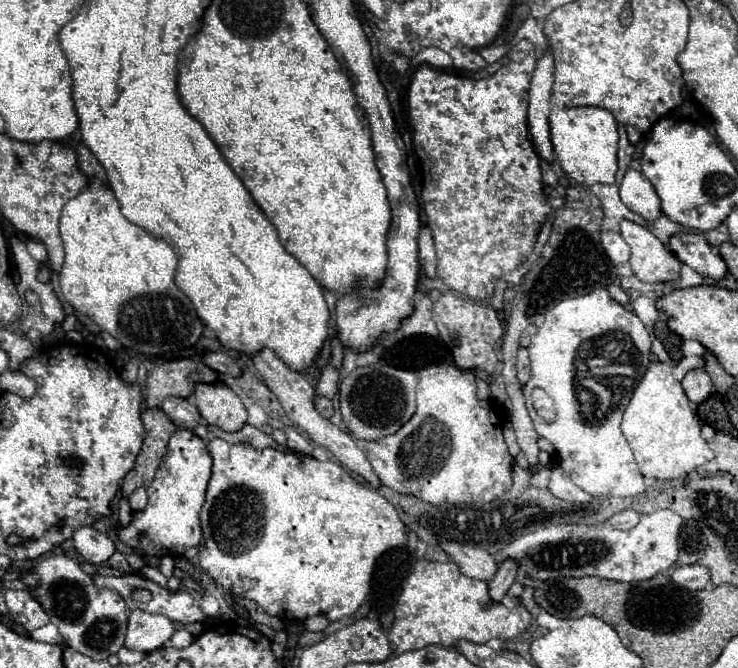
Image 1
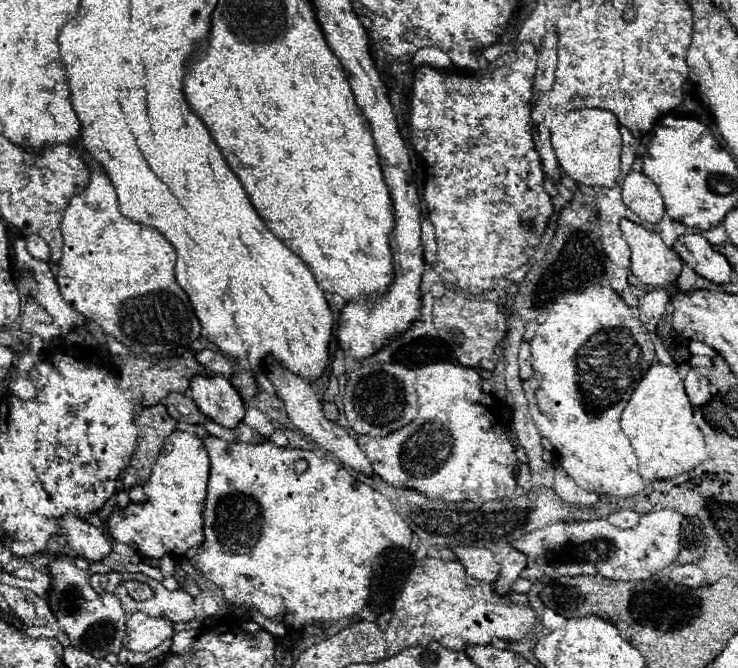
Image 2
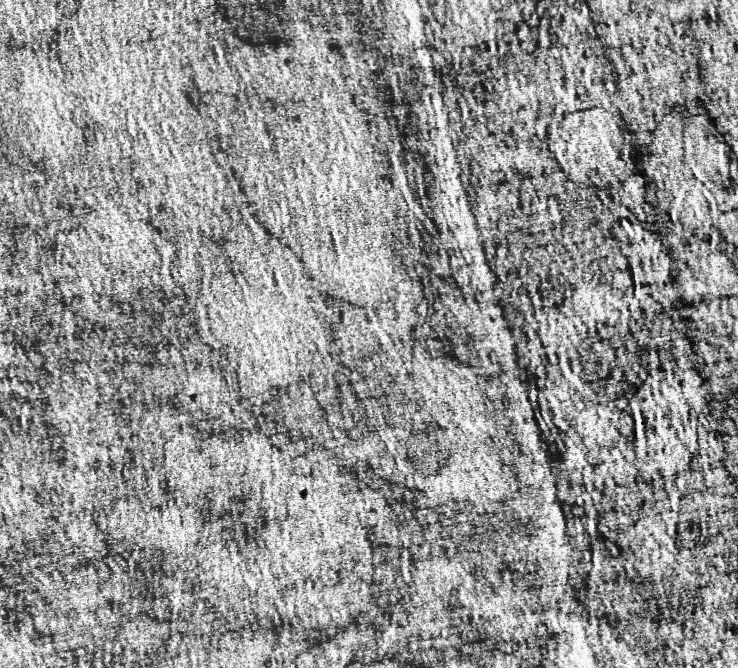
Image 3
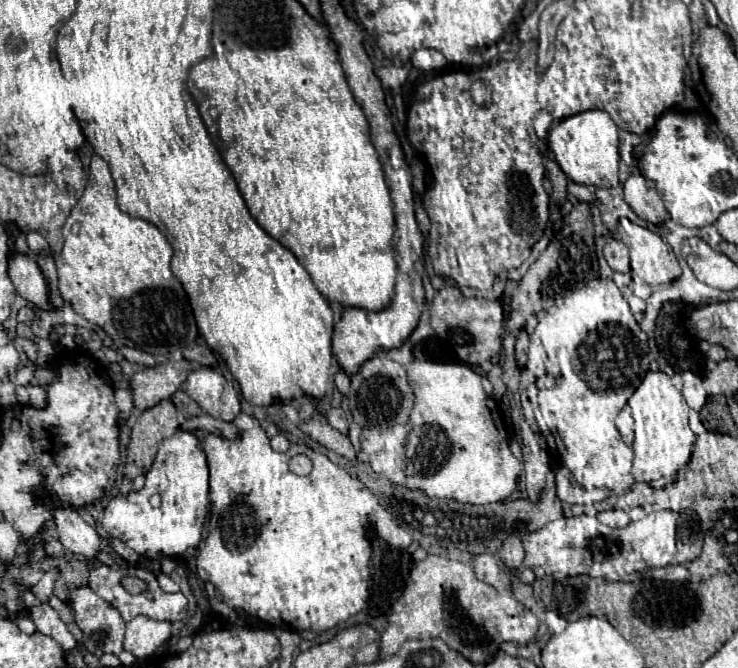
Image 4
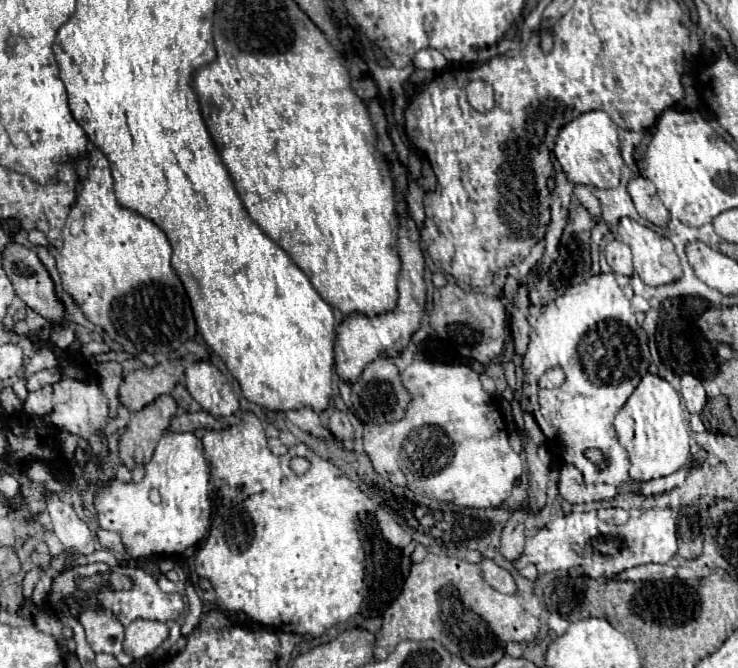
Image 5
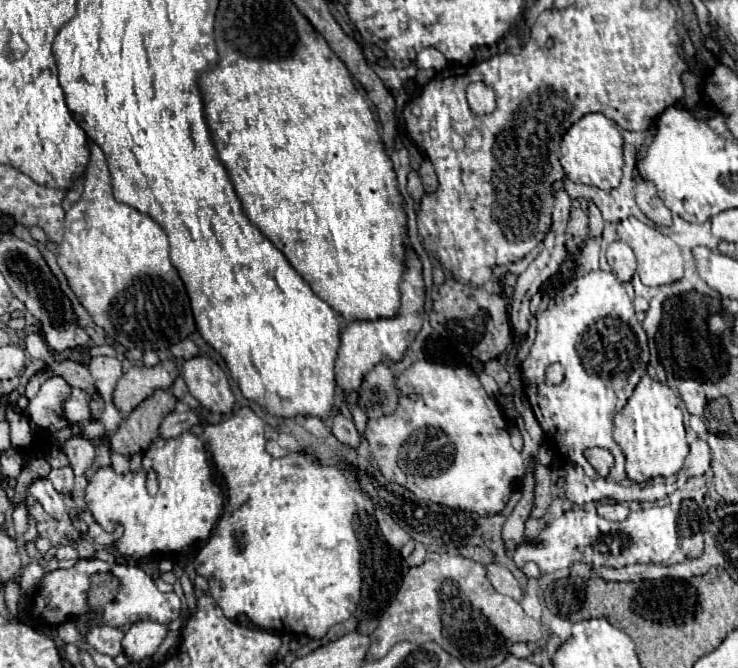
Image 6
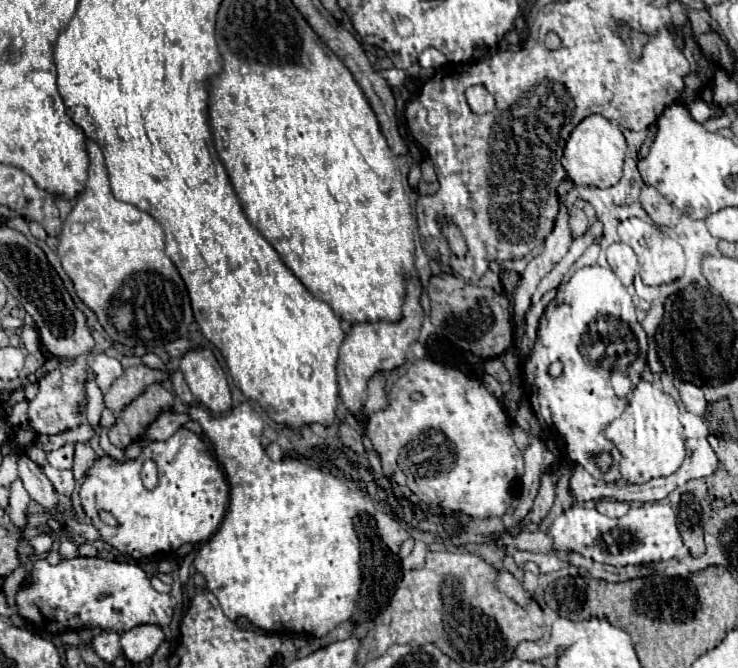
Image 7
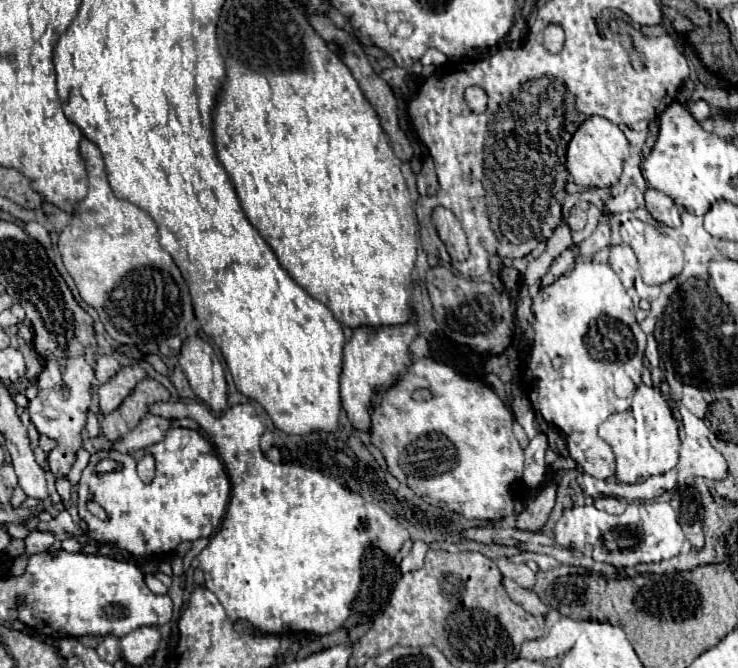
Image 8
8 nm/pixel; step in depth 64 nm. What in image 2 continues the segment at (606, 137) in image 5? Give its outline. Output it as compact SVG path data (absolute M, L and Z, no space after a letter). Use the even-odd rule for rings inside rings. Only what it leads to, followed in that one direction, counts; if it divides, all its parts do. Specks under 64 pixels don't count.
M580 108L566 110L550 116L552 130L552 146L558 158L560 168L578 184L586 186L614 186L620 174L620 150L622 136L618 128L618 120L610 110L604 108Z

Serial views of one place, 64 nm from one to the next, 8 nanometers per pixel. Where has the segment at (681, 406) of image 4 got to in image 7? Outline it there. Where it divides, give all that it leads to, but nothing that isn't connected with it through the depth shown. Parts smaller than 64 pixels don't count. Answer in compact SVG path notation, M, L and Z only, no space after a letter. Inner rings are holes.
M642 378L634 388L634 396L630 398L628 408L620 418L604 428L604 436L612 440L622 454L622 478L634 484L642 484L658 476L670 476L680 468L686 456L682 430L684 428L680 424L680 410L676 400L670 394L656 390L648 380Z

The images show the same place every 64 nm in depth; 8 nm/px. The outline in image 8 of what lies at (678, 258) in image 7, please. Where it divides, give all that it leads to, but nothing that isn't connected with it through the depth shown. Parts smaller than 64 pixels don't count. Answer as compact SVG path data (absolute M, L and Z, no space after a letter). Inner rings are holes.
M632 218L620 226L620 236L622 242L634 250L646 284L664 284L682 272L682 248L652 224Z

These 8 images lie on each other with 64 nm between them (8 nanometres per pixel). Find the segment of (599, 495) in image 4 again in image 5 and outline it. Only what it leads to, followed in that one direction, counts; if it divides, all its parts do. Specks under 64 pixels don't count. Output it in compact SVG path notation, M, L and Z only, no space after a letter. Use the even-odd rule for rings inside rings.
M564 466L560 470L560 480L558 480L558 490L564 500L570 504L588 504L596 500L608 500L618 494L618 488L608 486L608 484L596 484L596 486L586 486L582 480L582 474L574 466Z

